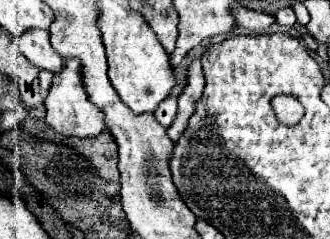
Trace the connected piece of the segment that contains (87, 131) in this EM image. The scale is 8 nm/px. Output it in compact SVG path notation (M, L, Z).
M75 60L65 62L63 70L55 74L51 90L45 98L45 110L47 110L47 126L59 134L59 136L75 136L75 138L91 138L99 136L105 126L101 124L101 114L97 114L97 108L89 104L89 98L85 96L85 90L81 88L81 78L79 78L79 64Z

